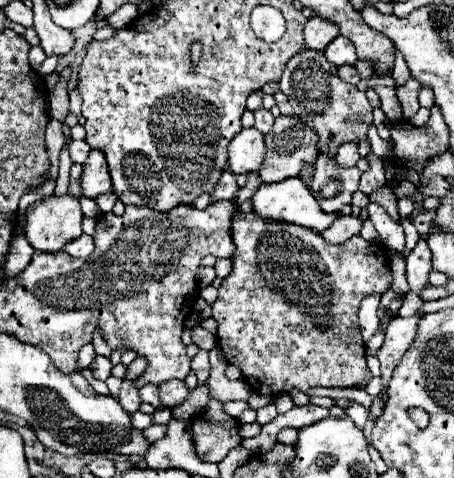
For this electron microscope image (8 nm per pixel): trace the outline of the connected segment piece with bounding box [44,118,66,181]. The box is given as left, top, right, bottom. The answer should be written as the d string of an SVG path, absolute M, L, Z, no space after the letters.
M52 118L48 122L48 128L46 128L46 148L48 148L48 154L50 154L50 170L44 176L44 181L56 180L59 173L60 150L62 150L64 144L66 144L66 140L64 140L64 134L62 134L62 122Z

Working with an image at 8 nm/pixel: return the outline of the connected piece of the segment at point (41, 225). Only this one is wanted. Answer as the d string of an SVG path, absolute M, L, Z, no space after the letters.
M66 194L66 196L50 196L44 202L36 202L26 208L26 240L34 250L40 252L62 252L64 246L82 234L82 210L80 210L80 200Z

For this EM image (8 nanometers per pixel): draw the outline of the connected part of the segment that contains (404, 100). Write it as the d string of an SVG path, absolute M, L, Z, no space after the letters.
M408 78L406 84L402 84L398 88L398 100L402 106L402 114L404 118L411 118L418 112L420 104L418 104L418 92L420 92L420 82L414 78Z

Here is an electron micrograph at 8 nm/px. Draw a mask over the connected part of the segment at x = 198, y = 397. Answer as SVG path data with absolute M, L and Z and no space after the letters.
M198 386L196 390L190 392L190 396L184 400L184 404L178 404L172 408L172 418L184 418L184 420L192 420L194 416L198 416L208 404L208 388Z

